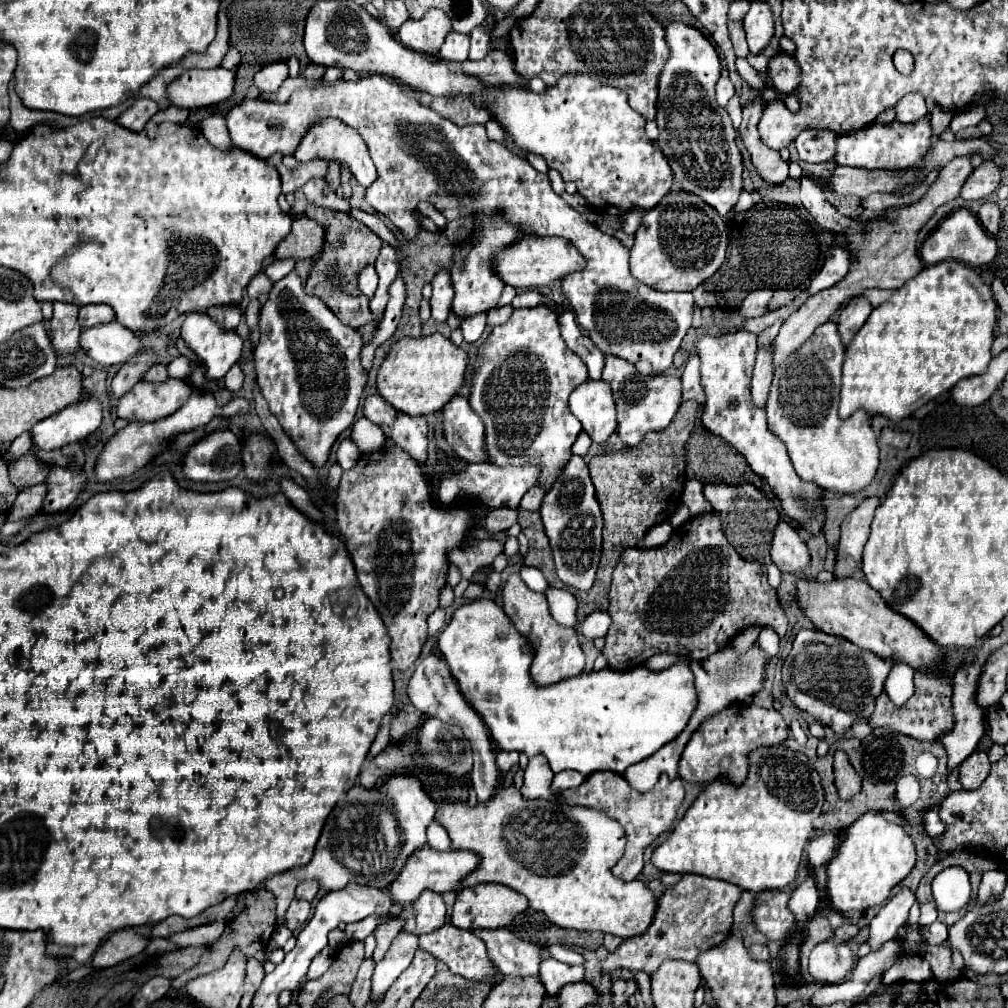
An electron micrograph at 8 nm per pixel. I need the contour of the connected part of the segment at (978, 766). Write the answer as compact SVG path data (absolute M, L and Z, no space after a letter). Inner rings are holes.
M975 752L969 758L965 758L965 762L959 766L959 782L965 790L975 790L983 784L983 780L989 774L989 758L987 752Z

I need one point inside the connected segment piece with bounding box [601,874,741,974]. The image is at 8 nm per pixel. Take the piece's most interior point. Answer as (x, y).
(697, 913)

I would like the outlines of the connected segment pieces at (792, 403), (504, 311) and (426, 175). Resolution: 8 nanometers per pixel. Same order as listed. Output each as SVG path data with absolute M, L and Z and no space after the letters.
M829 320L815 330L815 334L795 352L793 358L787 358L779 368L775 368L771 394L767 400L767 424L785 444L787 454L799 478L803 478L805 482L813 482L829 492L851 494L863 490L873 480L879 466L879 448L873 428L869 424L869 414L865 410L857 410L847 420L839 418L837 414L843 358L845 358L845 346L839 338L837 324Z
M511 304L509 306L501 306L501 308L493 308L493 310L487 312L487 324L489 326L499 326L499 324L507 322L509 316L511 316L511 312L513 312Z
M377 74L367 76L367 78L361 78L361 80L357 80L357 82L345 82L345 80L341 80L341 82L337 82L335 86L319 86L319 88L315 88L315 90L293 92L291 98L289 98L289 102L285 102L285 104L277 104L277 102L261 102L261 100L245 98L241 104L235 104L235 106L225 114L225 120L227 120L227 130L229 130L229 136L231 136L233 146L237 146L237 148L241 148L241 150L247 150L247 152L251 152L251 154L255 154L255 156L259 156L259 158L269 158L269 156L273 156L275 152L293 154L295 148L297 148L297 144L299 144L299 140L301 140L303 134L307 132L307 128L309 128L313 122L317 122L317 120L321 120L321 118L327 118L327 116L333 116L333 118L343 120L345 124L349 124L351 128L355 128L355 130L363 136L363 140L367 142L369 152L371 152L371 158L373 158L373 162L375 162L375 166L377 166L377 172L379 172L379 182L375 182L375 184L367 190L367 202L369 202L377 212L385 214L395 226L399 226L407 238L413 238L413 236L417 234L417 230L419 230L419 220L413 216L413 212L415 212L419 200L427 200L427 202L431 202L431 198L433 198L435 208L441 210L443 216L445 216L447 220L455 220L455 218L465 216L465 214L471 214L471 212L477 212L479 216L485 216L485 214L493 214L497 208L501 208L501 210L505 212L507 220L511 220L513 224L521 226L521 228L525 230L525 234L537 234L537 236L561 236L561 238L567 238L567 240L573 242L573 244L577 246L577 250L587 258L587 268L585 268L583 272L575 272L575 274L563 278L563 292L565 292L565 296L567 296L567 300L569 300L569 304L571 304L571 310L573 310L575 316L577 316L577 322L589 332L589 336L591 336L591 340L595 342L595 346L597 346L603 354L613 354L613 356L619 356L619 358L629 360L629 362L649 360L651 366L653 366L653 372L655 372L655 374L663 374L663 372L673 364L673 356L675 356L675 352L677 352L677 348L679 348L683 336L685 336L687 330L691 328L691 314L693 314L693 304L695 304L695 302L693 302L693 294L691 294L691 292L661 292L661 290L655 290L655 288L651 288L651 286L647 286L647 284L641 284L637 278L633 278L631 272L629 272L629 248L623 246L615 236L607 236L607 234L603 234L599 228L595 228L591 222L587 222L579 212L575 212L575 210L573 210L573 208L571 208L561 196L557 196L557 194L553 192L553 188L551 188L551 182L549 182L547 174L537 172L537 170L535 170L525 158L521 158L521 156L509 152L503 144L489 140L487 134L485 134L485 126L457 126L457 124L453 124L451 120L441 118L441 116L439 116L437 112L433 112L431 108L421 106L419 100L407 98L407 96L405 96L405 94L393 84L393 82L387 82L383 76L377 76Z

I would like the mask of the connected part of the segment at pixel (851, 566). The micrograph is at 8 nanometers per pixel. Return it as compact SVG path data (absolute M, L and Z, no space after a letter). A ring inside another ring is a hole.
M869 498L857 506L841 524L841 538L835 556L835 578L863 578L861 552L869 538L869 526L879 498Z

